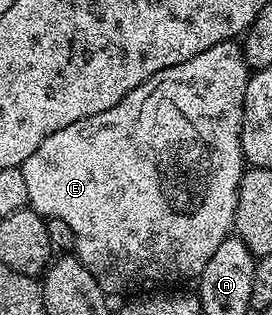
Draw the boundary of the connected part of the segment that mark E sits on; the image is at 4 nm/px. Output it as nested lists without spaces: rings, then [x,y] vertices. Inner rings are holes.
[[[235,40],[214,43],[202,55],[194,55],[194,59],[186,59],[186,63],[174,63],[174,67],[166,67],[146,83],[134,87],[126,96],[114,103],[110,111],[98,111],[98,115],[90,115],[86,119],[78,119],[78,123],[70,123],[70,127],[62,127],[62,131],[54,131],[50,139],[30,155],[20,166],[22,176],[26,178],[26,195],[28,204],[39,217],[45,219],[53,217],[62,219],[74,230],[76,247],[74,253],[90,271],[90,275],[97,280],[98,287],[104,294],[128,293],[140,291],[143,285],[148,287],[172,287],[175,281],[188,281],[199,278],[202,267],[214,251],[218,251],[220,244],[230,236],[236,224],[236,208],[240,194],[240,180],[244,177],[246,162],[242,151],[242,111],[244,110],[244,96],[250,70],[244,62],[243,48]]]

